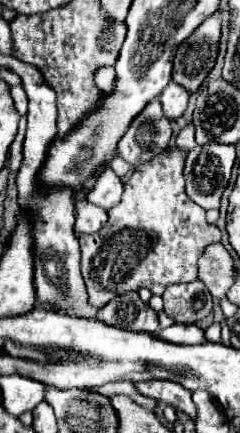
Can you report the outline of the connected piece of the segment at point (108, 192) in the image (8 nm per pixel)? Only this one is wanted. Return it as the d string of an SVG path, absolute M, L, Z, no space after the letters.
M108 168L96 178L96 184L94 184L92 192L86 196L86 200L94 206L110 210L120 202L122 192L124 192L122 180Z

